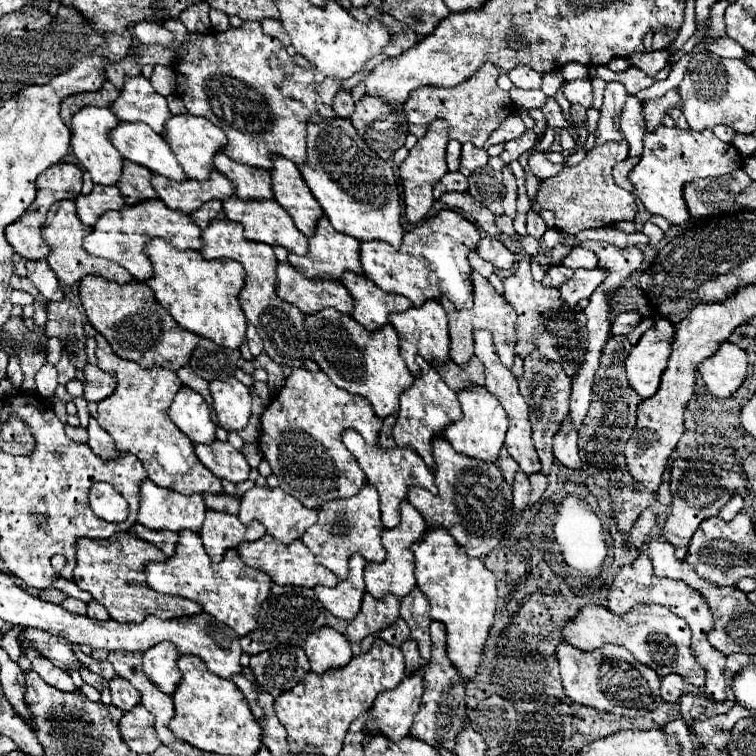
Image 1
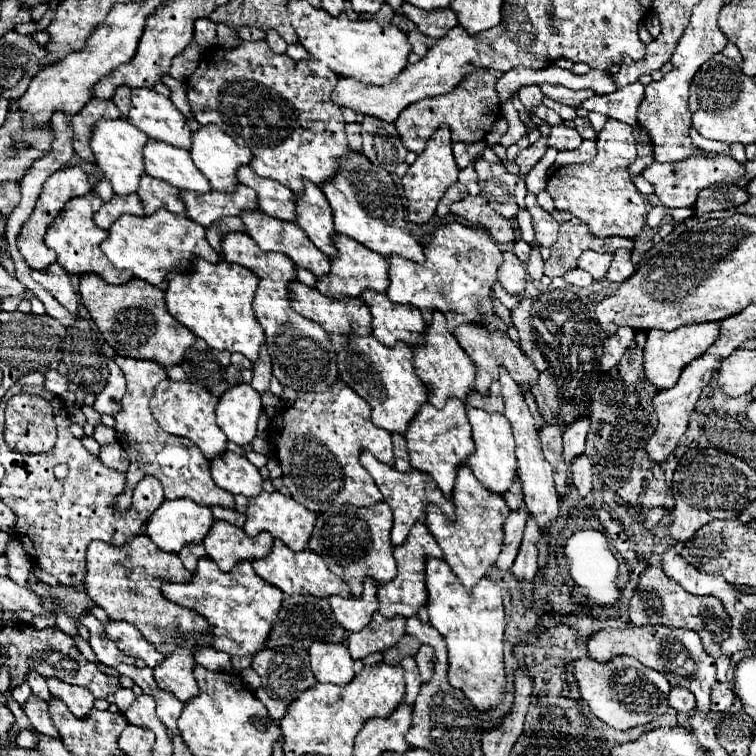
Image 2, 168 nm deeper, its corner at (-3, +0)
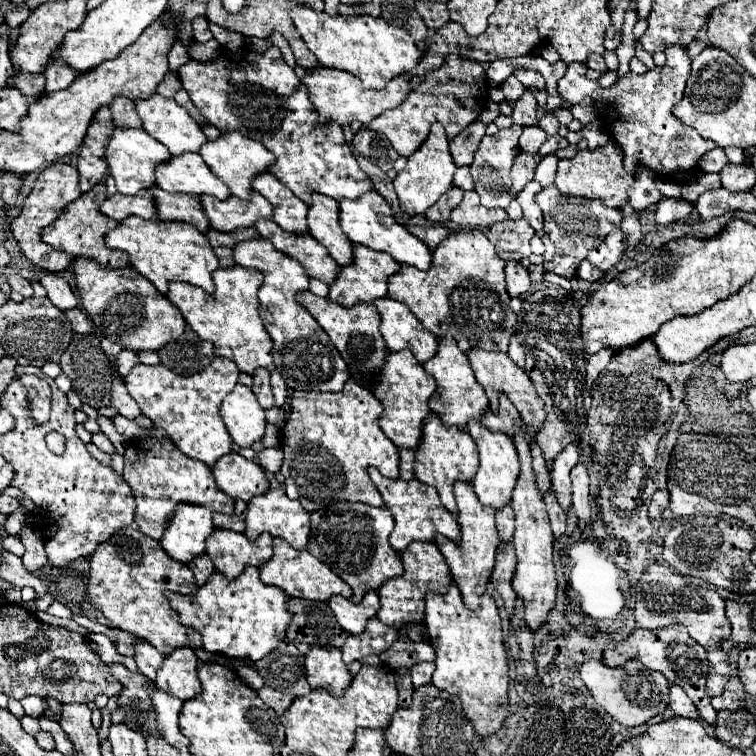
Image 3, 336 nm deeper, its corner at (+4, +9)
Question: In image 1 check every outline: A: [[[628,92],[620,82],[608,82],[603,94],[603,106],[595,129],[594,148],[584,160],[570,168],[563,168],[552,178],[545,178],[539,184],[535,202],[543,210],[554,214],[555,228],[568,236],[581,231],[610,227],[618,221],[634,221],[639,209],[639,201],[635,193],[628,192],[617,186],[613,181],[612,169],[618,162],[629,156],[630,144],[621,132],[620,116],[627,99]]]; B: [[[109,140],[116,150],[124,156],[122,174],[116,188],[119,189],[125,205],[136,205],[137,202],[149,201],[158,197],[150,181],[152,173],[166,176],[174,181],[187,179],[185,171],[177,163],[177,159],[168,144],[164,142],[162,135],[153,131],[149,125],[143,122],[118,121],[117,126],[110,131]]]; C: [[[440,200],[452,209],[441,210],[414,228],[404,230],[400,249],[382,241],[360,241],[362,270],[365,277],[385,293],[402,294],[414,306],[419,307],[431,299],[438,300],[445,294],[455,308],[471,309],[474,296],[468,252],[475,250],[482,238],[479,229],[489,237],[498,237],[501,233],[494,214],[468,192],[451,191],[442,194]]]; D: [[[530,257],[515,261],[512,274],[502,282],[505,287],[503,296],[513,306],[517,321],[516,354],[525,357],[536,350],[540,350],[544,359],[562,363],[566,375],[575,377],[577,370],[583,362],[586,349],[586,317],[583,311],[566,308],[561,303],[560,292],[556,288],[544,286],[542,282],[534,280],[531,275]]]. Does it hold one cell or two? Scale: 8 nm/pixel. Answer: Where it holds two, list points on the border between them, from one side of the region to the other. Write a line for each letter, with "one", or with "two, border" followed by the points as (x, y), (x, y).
A: one
B: two, border (124, 159), (139, 163), (151, 173)
C: two, border (451, 209), (461, 212), (478, 229)
D: one

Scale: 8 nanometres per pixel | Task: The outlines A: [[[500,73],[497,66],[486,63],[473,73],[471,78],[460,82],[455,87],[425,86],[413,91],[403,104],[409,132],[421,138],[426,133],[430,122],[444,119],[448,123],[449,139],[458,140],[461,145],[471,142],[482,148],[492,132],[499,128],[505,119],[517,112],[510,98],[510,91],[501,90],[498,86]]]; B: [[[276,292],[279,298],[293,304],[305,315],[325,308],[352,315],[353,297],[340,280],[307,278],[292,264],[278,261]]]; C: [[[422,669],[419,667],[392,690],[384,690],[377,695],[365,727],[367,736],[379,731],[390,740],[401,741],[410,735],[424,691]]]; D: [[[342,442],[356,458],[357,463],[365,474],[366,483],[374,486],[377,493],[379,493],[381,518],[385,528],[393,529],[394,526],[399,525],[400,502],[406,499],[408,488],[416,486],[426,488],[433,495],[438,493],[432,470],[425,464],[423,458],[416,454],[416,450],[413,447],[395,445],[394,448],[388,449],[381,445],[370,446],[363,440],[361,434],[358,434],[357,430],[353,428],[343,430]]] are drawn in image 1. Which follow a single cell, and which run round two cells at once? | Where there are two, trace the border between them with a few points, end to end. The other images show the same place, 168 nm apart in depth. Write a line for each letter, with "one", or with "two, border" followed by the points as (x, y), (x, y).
A: one
B: one
C: one
D: one

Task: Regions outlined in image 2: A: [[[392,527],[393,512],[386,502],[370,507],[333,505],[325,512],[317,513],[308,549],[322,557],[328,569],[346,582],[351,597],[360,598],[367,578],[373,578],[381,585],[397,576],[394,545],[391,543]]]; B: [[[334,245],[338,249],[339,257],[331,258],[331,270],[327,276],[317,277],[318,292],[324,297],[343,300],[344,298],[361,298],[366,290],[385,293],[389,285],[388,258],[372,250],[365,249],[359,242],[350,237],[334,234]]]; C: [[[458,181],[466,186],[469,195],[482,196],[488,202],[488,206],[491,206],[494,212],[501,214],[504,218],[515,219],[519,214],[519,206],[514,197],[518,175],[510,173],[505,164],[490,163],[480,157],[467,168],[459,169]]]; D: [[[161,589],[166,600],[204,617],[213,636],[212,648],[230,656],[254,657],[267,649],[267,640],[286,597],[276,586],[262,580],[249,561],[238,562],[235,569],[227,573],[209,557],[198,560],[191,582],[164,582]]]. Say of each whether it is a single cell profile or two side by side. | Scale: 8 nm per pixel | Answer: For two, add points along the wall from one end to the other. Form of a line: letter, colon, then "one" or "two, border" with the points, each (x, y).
A: one
B: one
C: two, border (473, 164), (472, 167), (477, 177), (479, 194)
D: one

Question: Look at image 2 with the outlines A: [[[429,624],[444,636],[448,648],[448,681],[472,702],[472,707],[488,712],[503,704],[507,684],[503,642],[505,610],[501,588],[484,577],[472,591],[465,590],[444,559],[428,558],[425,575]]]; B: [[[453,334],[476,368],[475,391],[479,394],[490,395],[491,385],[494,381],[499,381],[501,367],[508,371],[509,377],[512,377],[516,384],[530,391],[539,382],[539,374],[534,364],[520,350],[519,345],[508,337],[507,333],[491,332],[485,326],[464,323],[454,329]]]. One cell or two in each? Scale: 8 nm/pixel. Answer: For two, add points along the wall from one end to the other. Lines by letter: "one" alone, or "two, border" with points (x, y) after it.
A: one
B: one

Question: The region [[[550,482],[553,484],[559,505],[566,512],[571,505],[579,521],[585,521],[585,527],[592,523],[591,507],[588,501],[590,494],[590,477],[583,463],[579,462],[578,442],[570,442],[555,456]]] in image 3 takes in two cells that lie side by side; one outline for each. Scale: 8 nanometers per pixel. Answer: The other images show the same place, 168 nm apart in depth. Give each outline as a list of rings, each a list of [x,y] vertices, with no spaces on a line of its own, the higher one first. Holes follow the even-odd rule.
[[[570,442],[555,456],[552,470],[550,470],[550,482],[553,484],[559,505],[566,512],[572,505],[572,481],[570,473],[579,462],[578,442]]]
[[[578,462],[570,473],[570,481],[572,481],[572,507],[579,521],[585,521],[585,527],[589,527],[592,523],[590,518],[591,507],[588,501],[590,494],[590,477],[583,463]]]

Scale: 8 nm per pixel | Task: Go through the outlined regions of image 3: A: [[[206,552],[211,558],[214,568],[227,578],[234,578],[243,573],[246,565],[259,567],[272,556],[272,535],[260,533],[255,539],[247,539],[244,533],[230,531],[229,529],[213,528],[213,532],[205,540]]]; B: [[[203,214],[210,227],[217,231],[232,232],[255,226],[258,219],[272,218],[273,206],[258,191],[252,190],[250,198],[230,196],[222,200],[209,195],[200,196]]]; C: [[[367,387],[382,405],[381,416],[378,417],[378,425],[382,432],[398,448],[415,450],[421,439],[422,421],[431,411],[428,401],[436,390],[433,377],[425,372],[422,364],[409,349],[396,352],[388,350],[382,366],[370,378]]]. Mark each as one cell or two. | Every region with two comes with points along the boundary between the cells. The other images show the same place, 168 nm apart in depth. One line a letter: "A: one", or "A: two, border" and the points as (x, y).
A: one
B: one
C: one

